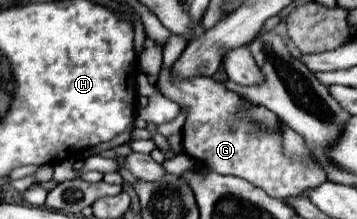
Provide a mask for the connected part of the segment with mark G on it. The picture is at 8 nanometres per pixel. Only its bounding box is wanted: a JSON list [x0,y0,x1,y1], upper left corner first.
[160,70,326,198]

